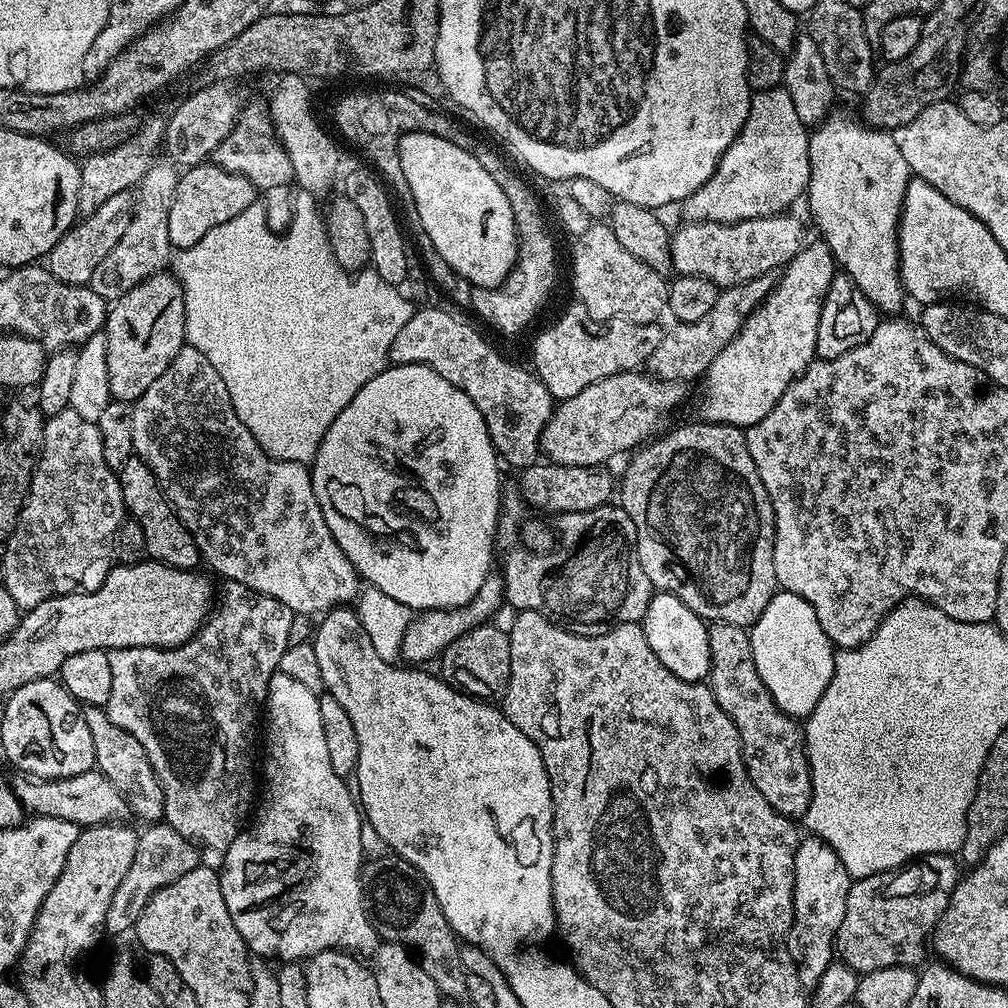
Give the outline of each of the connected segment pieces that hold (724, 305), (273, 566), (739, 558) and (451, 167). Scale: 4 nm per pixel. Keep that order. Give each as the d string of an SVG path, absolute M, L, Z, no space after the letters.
M736 286L721 291L720 296L714 302L714 306L704 317L698 318L698 322L689 324L673 323L664 333L662 342L658 342L654 354L650 354L646 365L647 371L657 380L674 380L677 382L689 382L695 378L703 377L708 364L718 358L718 354L728 343L740 333L742 312L740 316L740 292Z
M191 346L178 350L174 362L170 362L170 366L166 366L165 372L146 389L146 394L139 396L132 404L132 421L134 422L135 455L139 456L142 462L146 462L146 466L150 466L150 470L156 475L156 481L160 483L161 490L167 496L169 504L176 509L177 516L188 527L192 537L196 539L203 563L205 565L208 563L220 575L220 578L238 582L252 592L266 594L278 602L282 602L293 614L300 615L301 612L304 616L314 615L313 617L315 617L317 614L323 614L333 608L351 605L360 595L361 578L356 573L356 567L352 565L350 558L346 558L342 546L338 546L334 534L330 534L330 526L326 526L326 518L322 514L322 510L318 506L318 498L314 494L309 465L276 460L273 456L267 456L264 453L262 446L258 446L254 434L250 434L250 430L246 430L246 426L238 418L238 414L230 402L230 392L226 390L226 384L219 377L218 370L214 370L214 366L210 366L210 361L207 360L206 354L202 354L202 350Z
M699 423L684 424L681 428L666 433L661 440L653 439L639 450L633 451L628 461L628 469L618 484L618 504L626 514L630 514L630 522L634 522L638 562L641 563L642 570L652 583L653 589L671 592L673 596L686 602L686 606L690 606L690 610L694 610L706 622L721 620L739 628L748 628L755 624L762 610L766 610L770 598L778 591L774 574L774 538L776 537L774 510L766 494L766 486L762 486L762 478L758 478L758 466L754 466L754 458L750 458L750 450L746 450L744 432L732 424Z
M407 132L400 137L400 161L404 183L407 191L412 191L412 204L420 219L418 227L430 234L434 250L438 250L450 267L473 286L499 288L516 264L518 237L514 210L510 210L510 198L506 198L504 188L494 182L490 170L486 170L486 166L482 166L482 162L478 162L469 149L454 146L454 142L429 132Z

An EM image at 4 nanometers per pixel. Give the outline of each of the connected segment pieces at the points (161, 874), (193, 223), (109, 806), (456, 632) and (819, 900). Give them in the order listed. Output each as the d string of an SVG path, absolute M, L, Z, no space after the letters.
M163 822L153 823L145 832L136 837L134 862L130 862L130 870L126 870L126 878L114 890L114 898L110 898L110 910L106 910L103 931L112 936L120 936L133 927L134 921L140 916L140 911L146 906L148 899L158 890L170 886L182 874L201 867L201 849L193 841L188 840L178 830L174 830Z
M211 162L193 164L183 171L179 173L174 198L170 202L168 230L173 249L183 250L194 246L194 242L202 242L202 238L206 238L214 226L222 226L222 222L238 218L246 206L257 203L258 189L249 180L242 178L242 174L222 170Z
M95 770L61 780L20 778L20 781L15 781L14 787L20 805L25 813L32 816L62 818L62 822L74 822L81 826L124 822L130 816L128 803L122 798L122 794L118 794L118 790L110 786L108 779Z
M490 574L482 582L478 594L463 608L429 608L420 610L413 615L408 623L406 634L402 638L400 655L409 665L424 666L427 660L435 661L450 642L457 640L462 634L466 634L471 628L479 624L491 621L492 615L499 610L504 600L504 581L499 575Z
M819 838L801 839L796 848L794 858L794 888L792 890L792 931L790 933L790 947L792 958L796 962L798 978L801 985L815 985L818 978L826 970L826 966L834 963L834 949L836 935L842 926L842 918L846 914L846 898L852 885L853 877L848 875L846 866L838 858L836 851Z

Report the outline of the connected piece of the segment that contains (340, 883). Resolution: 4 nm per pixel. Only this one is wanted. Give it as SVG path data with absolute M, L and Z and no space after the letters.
M279 670L273 672L268 683L268 699L266 701L266 716L268 712L268 737L264 740L264 752L268 757L264 760L264 776L262 784L264 788L264 809L256 820L252 829L242 830L238 838L222 853L224 868L219 869L220 889L222 898L226 898L226 910L230 910L230 918L234 918L234 926L238 926L238 934L242 934L249 953L260 956L281 956L280 960L303 961L305 958L317 956L327 948L343 950L349 954L360 954L363 948L371 949L377 943L376 928L369 917L364 902L364 887L360 885L360 873L362 871L362 859L365 855L364 847L360 841L360 825L362 812L358 807L357 797L353 789L346 785L345 777L334 774L334 768L330 766L330 758L327 757L326 737L322 734L322 710L320 709L320 696L314 690L310 690L305 684L298 682L290 675Z

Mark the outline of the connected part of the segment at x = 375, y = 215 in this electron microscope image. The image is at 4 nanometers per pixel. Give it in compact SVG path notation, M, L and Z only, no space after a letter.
M371 167L352 168L344 176L343 195L358 206L362 222L366 222L366 234L370 238L370 264L374 271L387 284L398 285L407 276L406 250L409 245L404 241L404 232L400 229L400 220L392 209L392 200L388 197L389 189L382 183L381 177Z

